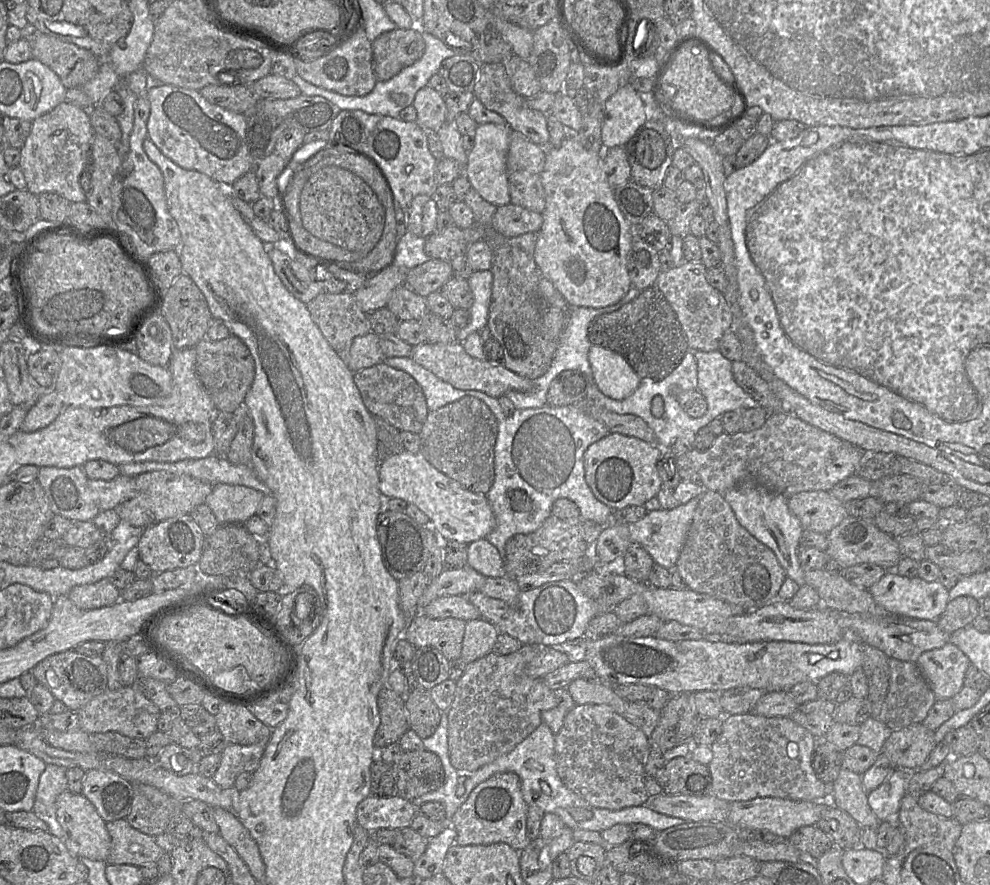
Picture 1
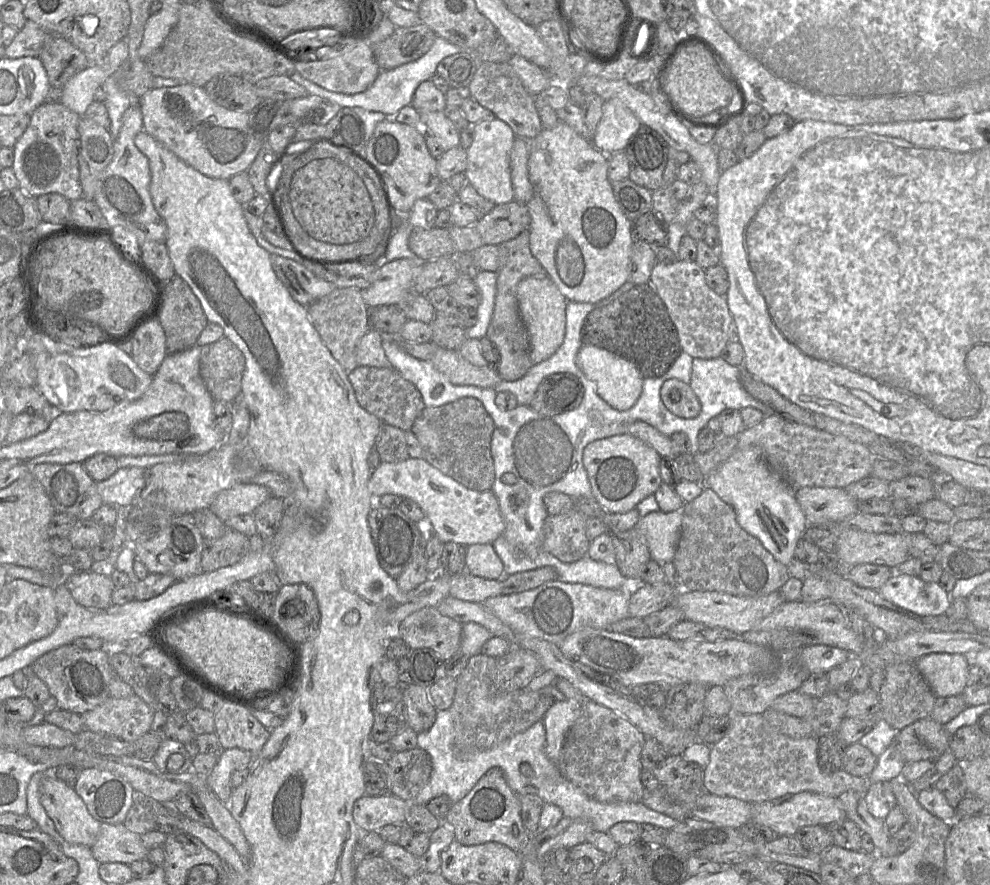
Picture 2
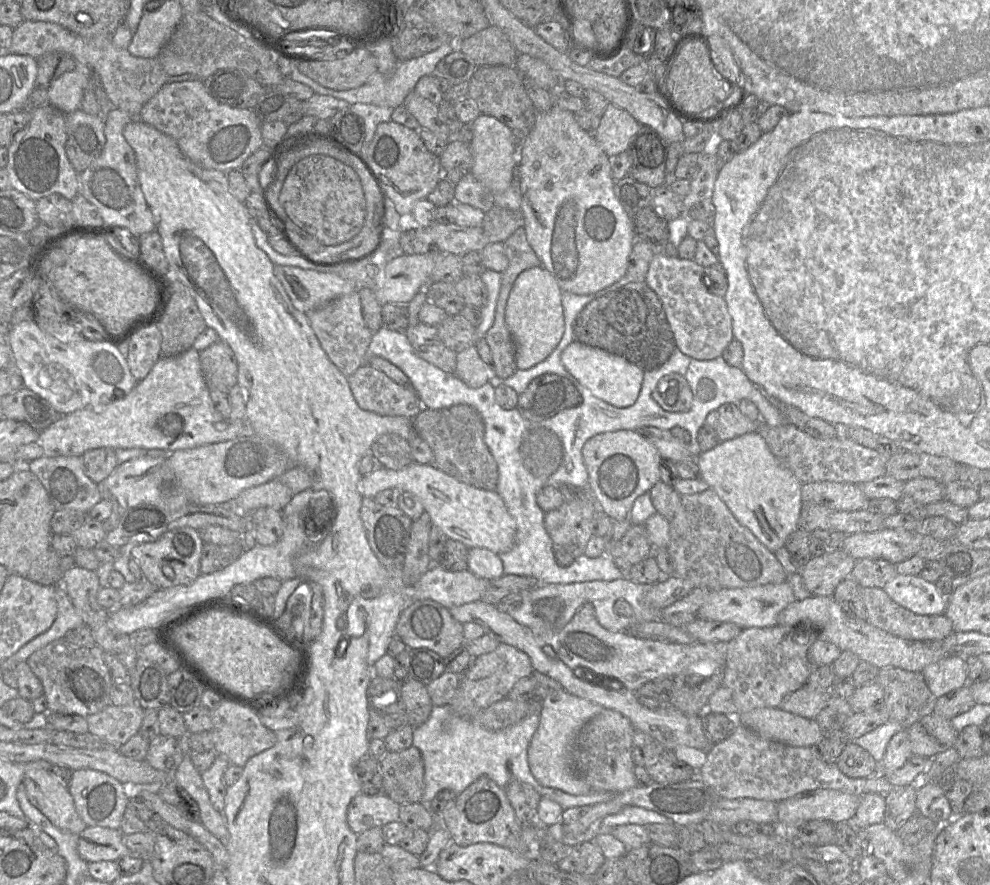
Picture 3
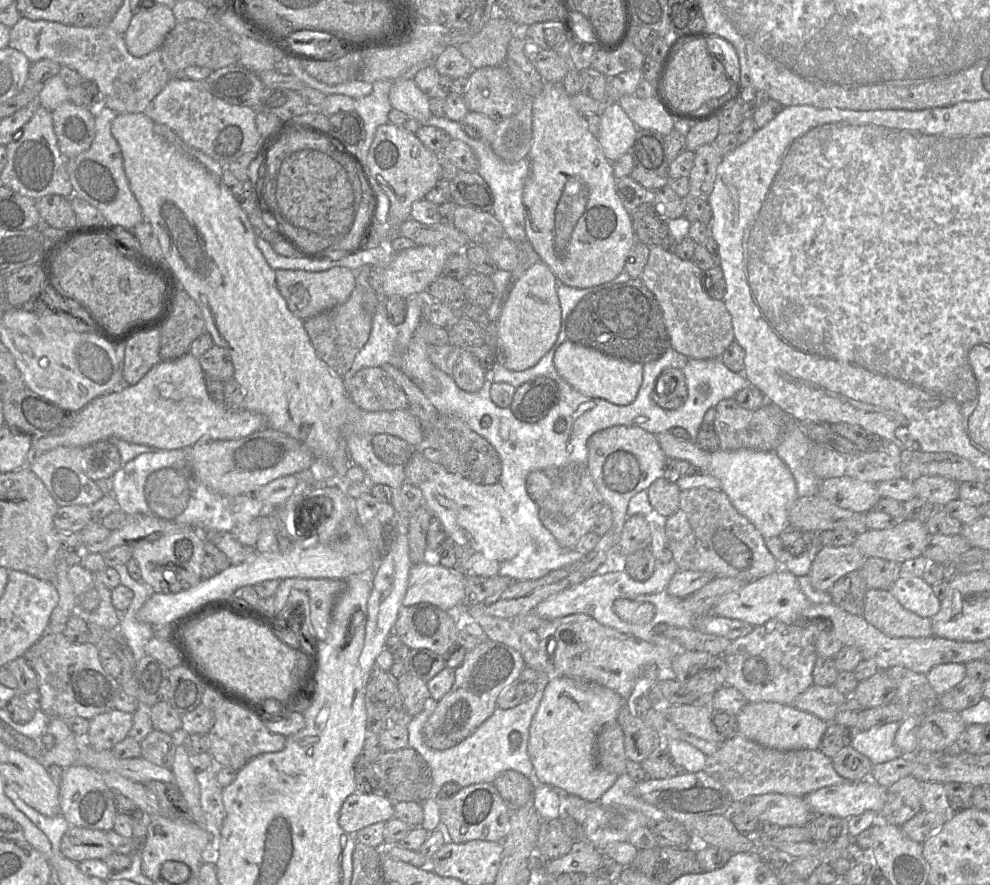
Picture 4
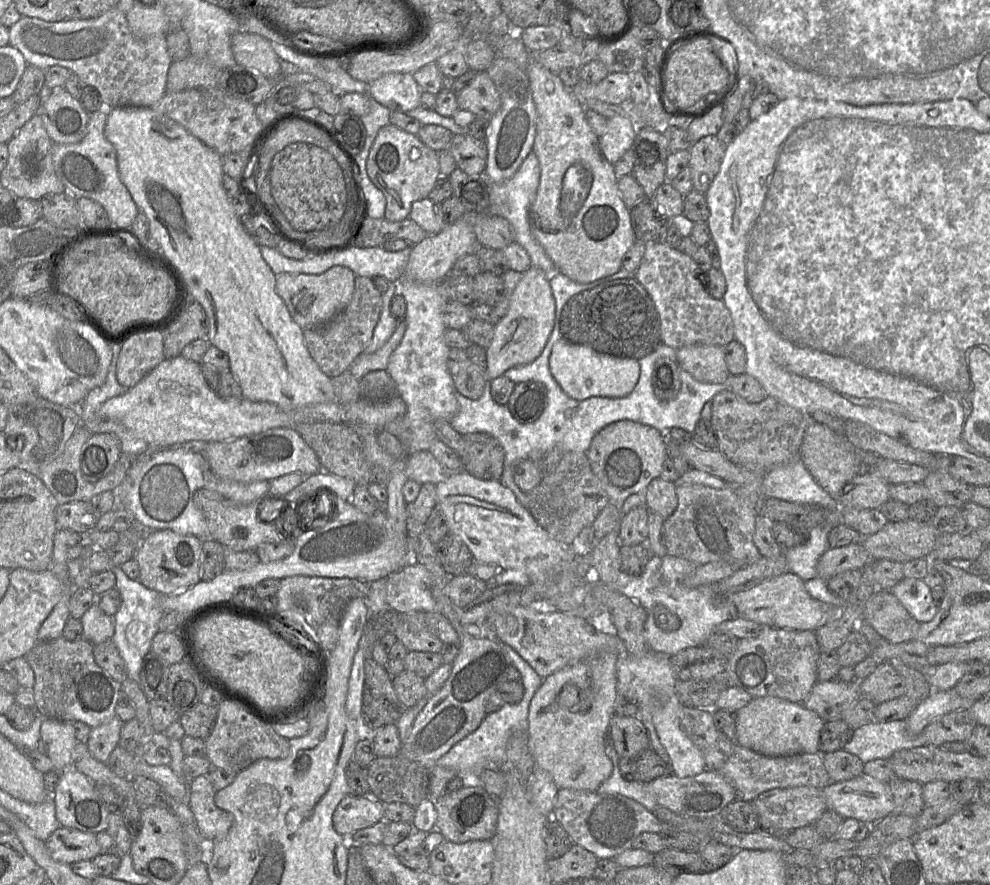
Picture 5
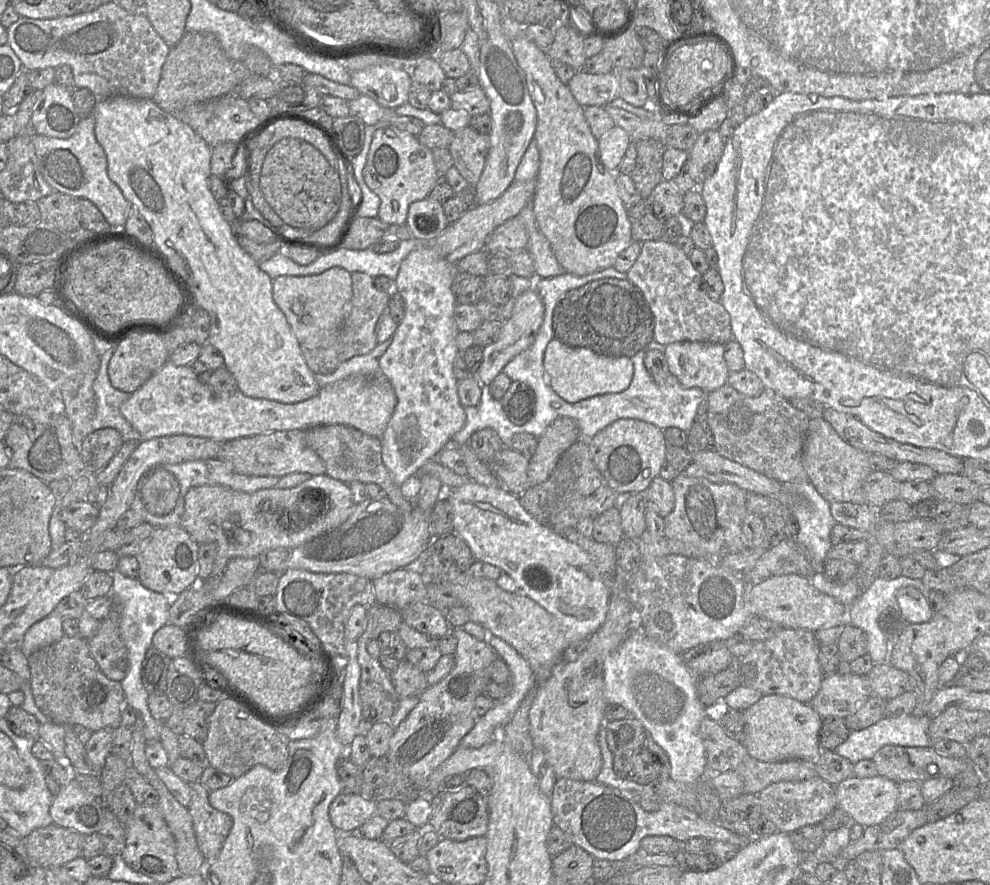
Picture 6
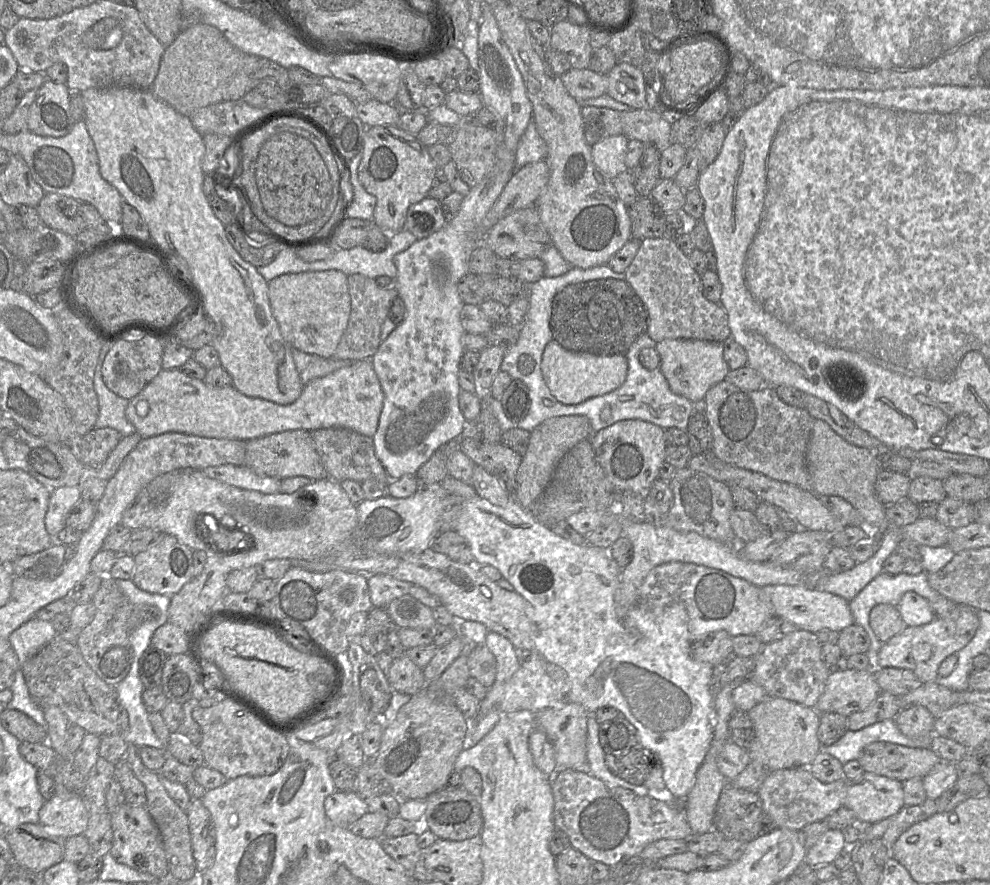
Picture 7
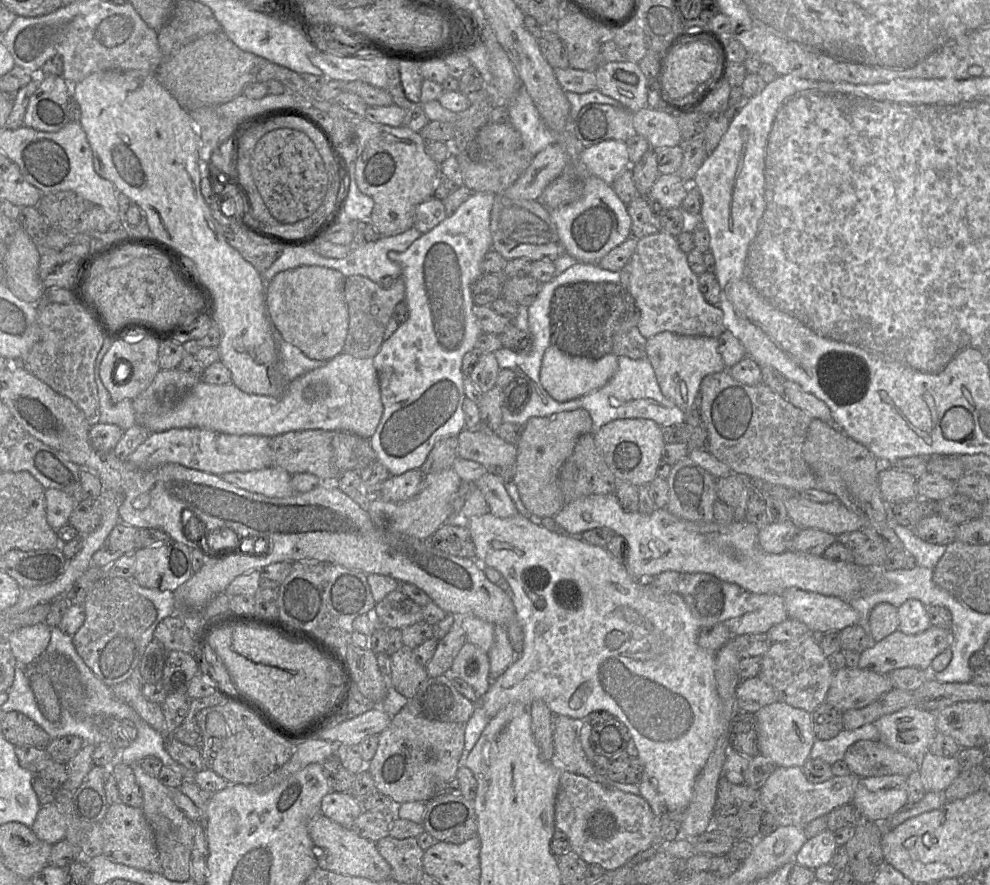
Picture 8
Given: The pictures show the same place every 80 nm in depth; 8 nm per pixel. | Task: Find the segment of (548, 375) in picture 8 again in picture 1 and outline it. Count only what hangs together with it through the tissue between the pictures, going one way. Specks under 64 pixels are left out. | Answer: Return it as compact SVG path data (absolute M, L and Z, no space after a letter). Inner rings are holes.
M592 345L588 360L593 381L606 397L623 400L639 387L641 378L620 354Z

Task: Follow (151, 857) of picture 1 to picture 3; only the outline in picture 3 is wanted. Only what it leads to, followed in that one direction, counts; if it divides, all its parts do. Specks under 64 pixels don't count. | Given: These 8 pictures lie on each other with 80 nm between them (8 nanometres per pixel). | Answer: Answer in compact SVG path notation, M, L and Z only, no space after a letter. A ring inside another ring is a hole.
M87 826L79 834L77 850L86 862L118 861L132 855L123 843L123 833L120 829L101 826Z

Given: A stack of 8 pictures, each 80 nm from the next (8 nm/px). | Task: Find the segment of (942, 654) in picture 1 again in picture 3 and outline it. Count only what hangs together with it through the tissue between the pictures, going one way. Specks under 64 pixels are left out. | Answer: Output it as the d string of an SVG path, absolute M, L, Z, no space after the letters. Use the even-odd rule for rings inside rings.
M948 655L927 665L921 672L931 693L938 699L968 683L965 657Z

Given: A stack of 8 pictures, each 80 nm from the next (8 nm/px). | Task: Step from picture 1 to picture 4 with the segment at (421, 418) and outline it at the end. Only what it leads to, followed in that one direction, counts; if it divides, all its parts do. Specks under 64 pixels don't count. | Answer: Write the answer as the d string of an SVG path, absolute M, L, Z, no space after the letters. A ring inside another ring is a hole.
M381 367L358 371L350 379L347 392L351 400L365 411L408 409L406 394Z

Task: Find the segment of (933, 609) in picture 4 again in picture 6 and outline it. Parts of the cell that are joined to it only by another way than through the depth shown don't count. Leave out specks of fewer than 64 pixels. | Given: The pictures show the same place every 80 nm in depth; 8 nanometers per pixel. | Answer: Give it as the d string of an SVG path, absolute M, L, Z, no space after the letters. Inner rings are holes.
M914 587L900 588L896 599L899 615L907 624L926 623L934 614L925 596Z

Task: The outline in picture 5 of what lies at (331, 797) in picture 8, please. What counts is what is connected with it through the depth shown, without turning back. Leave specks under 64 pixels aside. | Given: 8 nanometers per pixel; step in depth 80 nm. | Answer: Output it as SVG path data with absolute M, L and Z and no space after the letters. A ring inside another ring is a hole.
M345 796L333 813L333 826L335 830L345 836L351 837L356 831L370 827L384 820L383 803L370 796Z

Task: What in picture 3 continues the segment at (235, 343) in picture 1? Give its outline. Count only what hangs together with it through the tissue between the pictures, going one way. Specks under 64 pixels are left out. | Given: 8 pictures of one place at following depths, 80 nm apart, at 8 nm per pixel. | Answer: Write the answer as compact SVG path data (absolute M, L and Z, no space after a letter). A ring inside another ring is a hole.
M219 340L200 351L200 364L209 389L228 392L238 383L237 359L227 343Z

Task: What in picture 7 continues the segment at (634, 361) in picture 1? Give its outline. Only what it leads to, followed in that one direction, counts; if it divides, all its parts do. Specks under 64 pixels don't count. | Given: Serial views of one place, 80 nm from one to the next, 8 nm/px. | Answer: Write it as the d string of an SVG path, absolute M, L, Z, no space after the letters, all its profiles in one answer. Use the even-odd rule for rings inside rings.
M608 278L570 284L557 292L552 300L550 315L552 340L569 351L595 355L626 354L631 345L646 333L648 322L646 305L625 280Z

